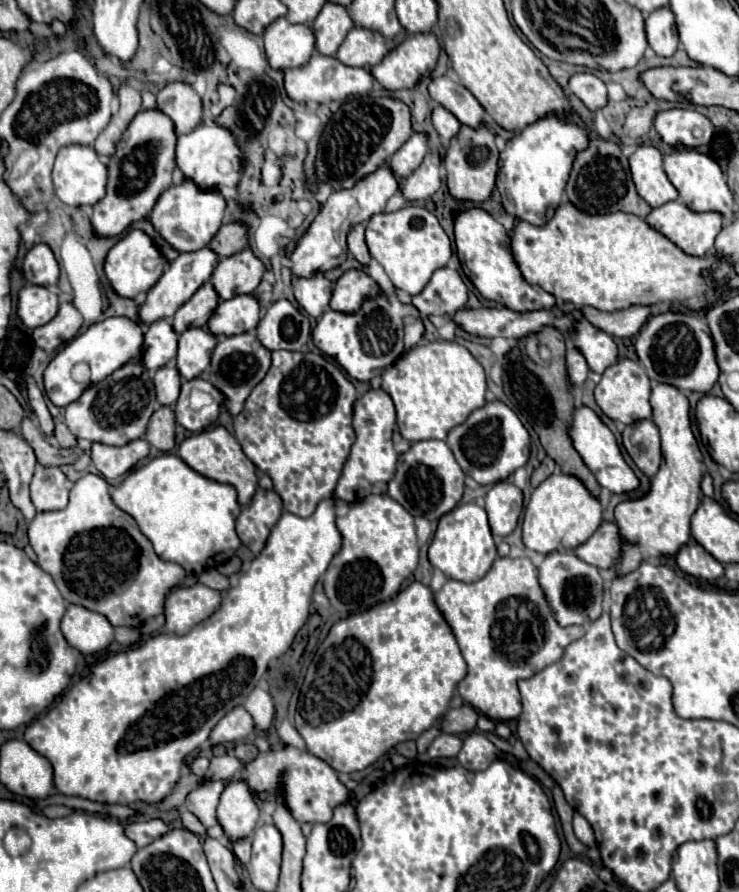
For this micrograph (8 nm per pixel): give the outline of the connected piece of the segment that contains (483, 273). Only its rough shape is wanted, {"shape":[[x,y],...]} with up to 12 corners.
{"shape":[[482,208],[454,214],[456,254],[476,290],[516,312],[554,296],[528,284],[510,236]]}

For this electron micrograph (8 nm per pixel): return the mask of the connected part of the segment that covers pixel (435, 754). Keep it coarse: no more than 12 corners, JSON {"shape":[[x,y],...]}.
{"shape":[[440,734],[426,758],[452,758],[458,754],[458,736]]}

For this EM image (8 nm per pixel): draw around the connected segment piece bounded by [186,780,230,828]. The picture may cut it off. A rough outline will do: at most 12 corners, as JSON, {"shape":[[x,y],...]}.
{"shape":[[204,780],[186,796],[186,808],[216,826],[216,806],[230,780]]}

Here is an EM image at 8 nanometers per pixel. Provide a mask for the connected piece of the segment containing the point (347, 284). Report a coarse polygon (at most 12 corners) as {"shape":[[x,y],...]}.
{"shape":[[348,270],[334,284],[330,308],[354,314],[380,288]]}

